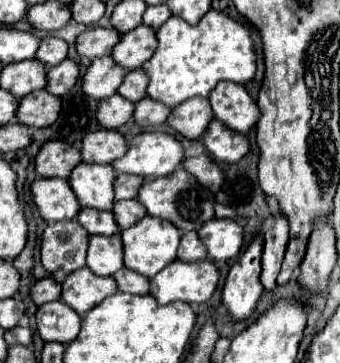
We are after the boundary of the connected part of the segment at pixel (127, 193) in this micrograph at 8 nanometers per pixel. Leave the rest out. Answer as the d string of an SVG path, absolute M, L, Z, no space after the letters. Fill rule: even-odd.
M119 173L115 179L115 199L135 199L141 185L145 183L145 179L141 179L141 175L125 175Z

